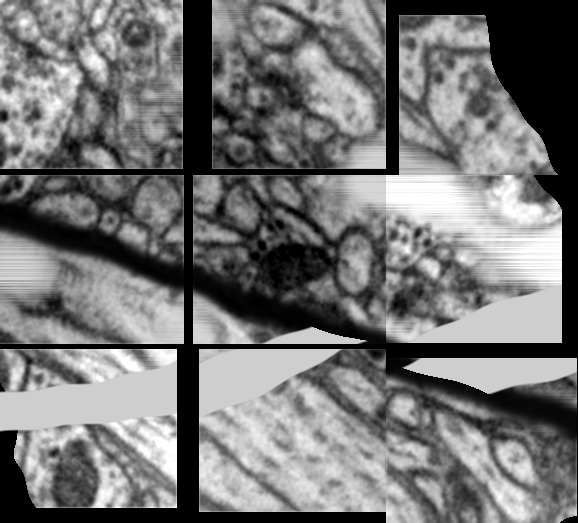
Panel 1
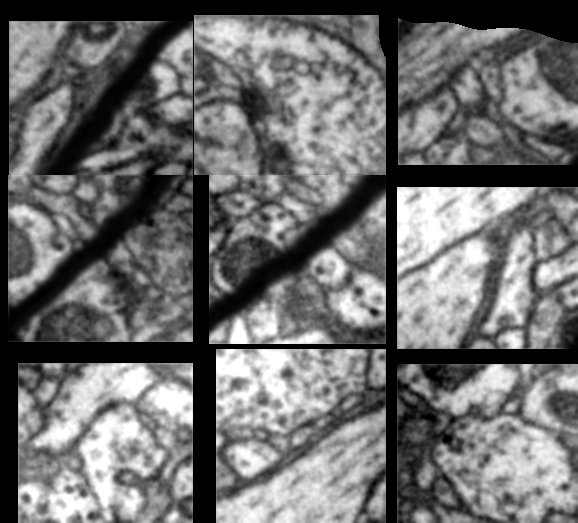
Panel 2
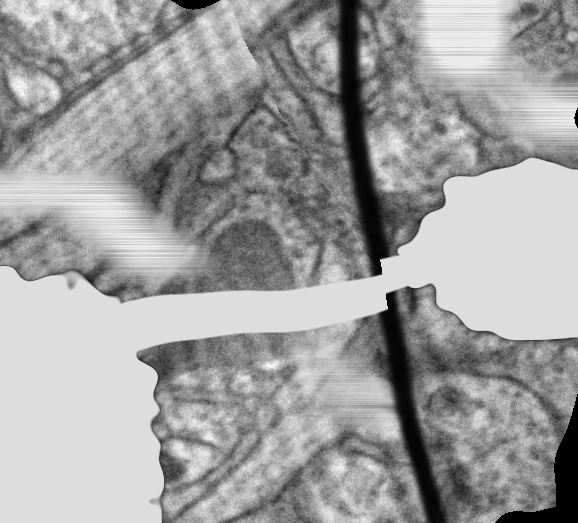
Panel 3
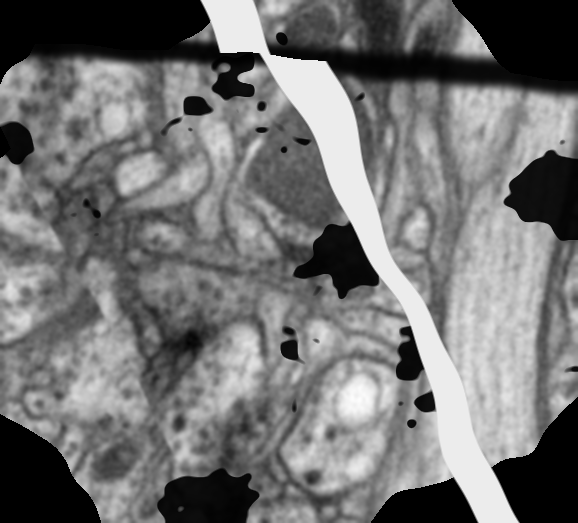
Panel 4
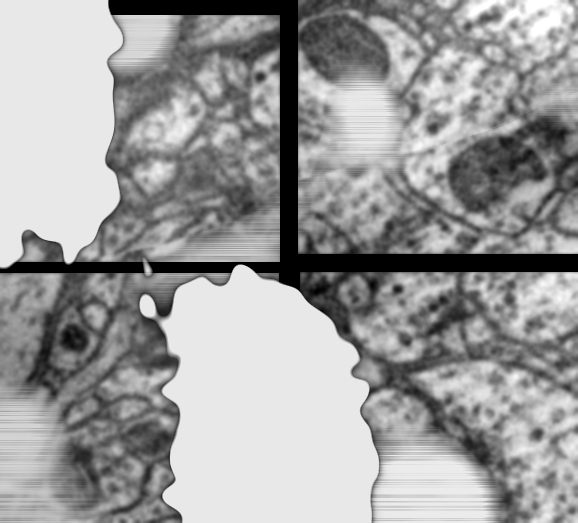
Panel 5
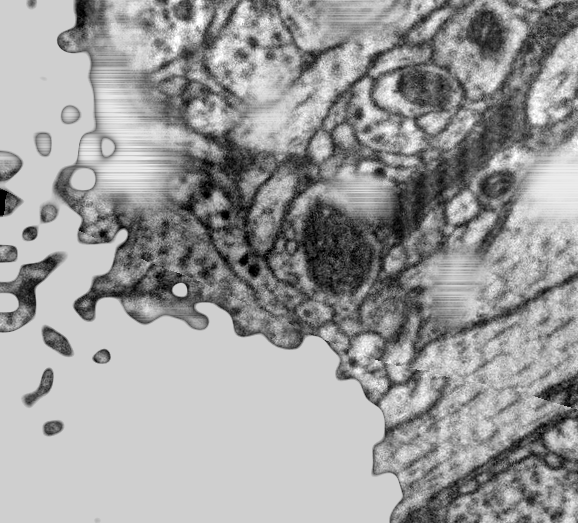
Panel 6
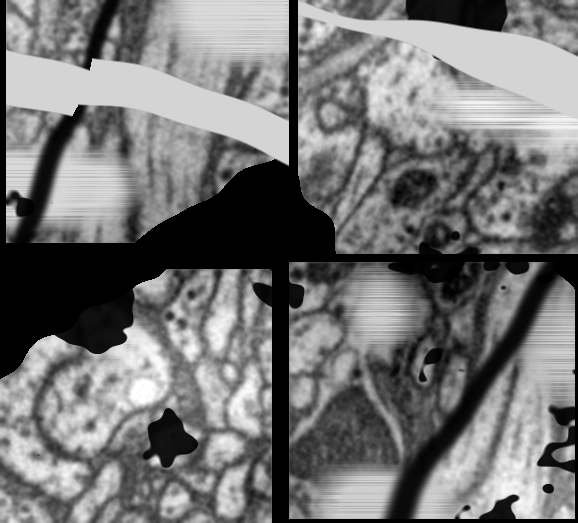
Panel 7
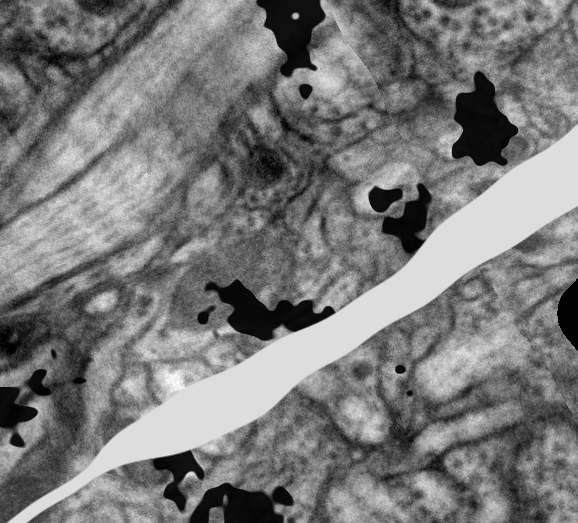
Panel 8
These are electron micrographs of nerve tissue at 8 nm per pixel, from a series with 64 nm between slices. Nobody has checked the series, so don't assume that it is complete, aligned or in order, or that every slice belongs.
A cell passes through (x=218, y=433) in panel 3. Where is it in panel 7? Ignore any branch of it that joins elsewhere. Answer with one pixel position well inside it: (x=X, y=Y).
(x=299, y=345)

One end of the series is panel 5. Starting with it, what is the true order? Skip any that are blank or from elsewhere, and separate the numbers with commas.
5, 2, 6, 3, 4, 7, 8, 1

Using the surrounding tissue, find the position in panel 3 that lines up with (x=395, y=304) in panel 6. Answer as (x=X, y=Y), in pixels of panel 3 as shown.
(x=183, y=210)

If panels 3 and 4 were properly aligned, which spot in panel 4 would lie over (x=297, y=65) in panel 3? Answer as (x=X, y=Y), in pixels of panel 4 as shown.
(x=382, y=360)

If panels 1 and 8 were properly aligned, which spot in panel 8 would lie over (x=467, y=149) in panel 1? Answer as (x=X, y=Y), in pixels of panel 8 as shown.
(x=387, y=499)

